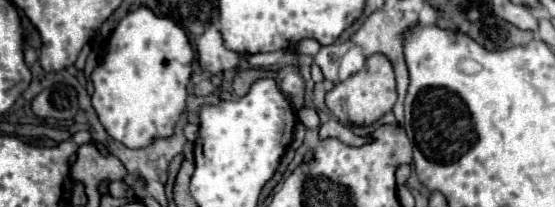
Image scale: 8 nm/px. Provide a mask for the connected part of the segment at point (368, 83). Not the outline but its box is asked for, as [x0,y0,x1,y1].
[326,55,396,125]

